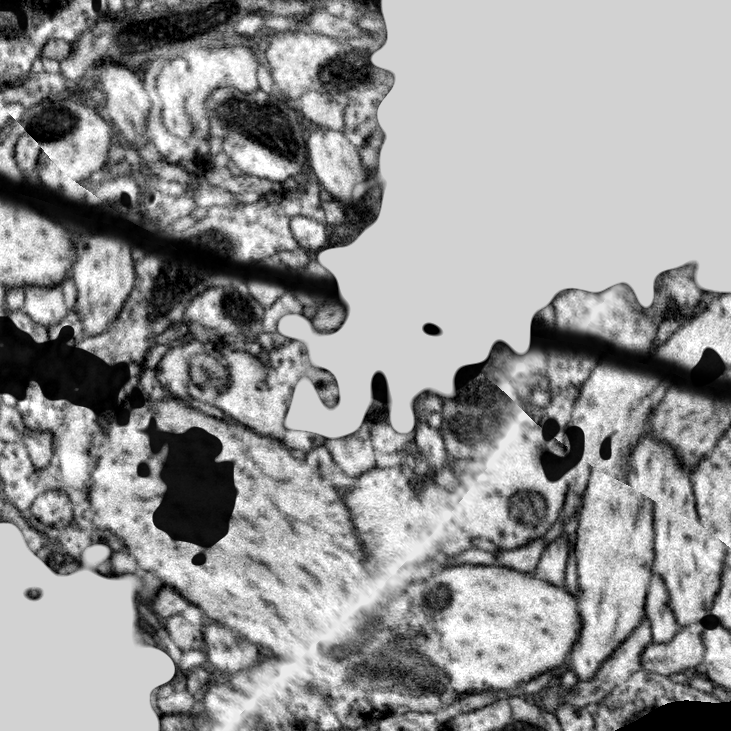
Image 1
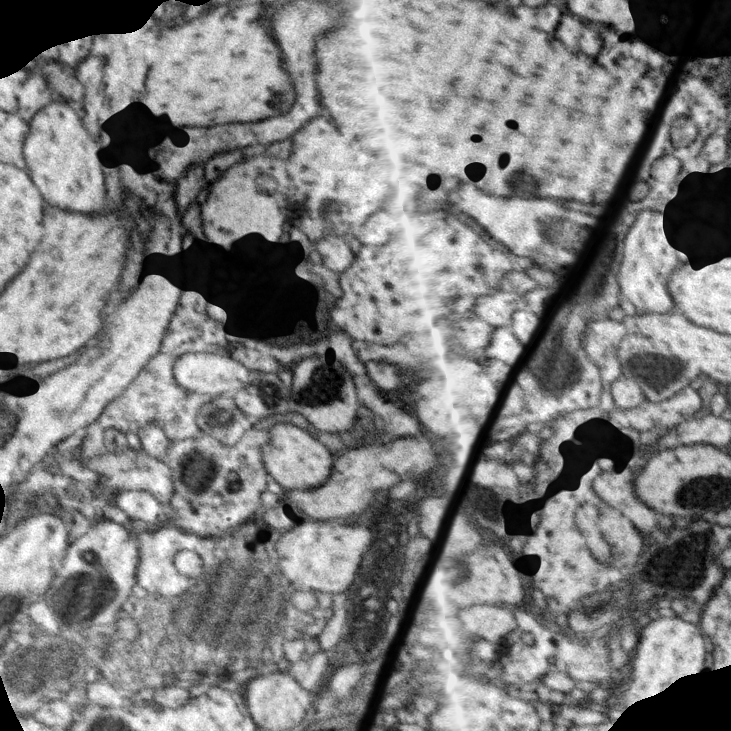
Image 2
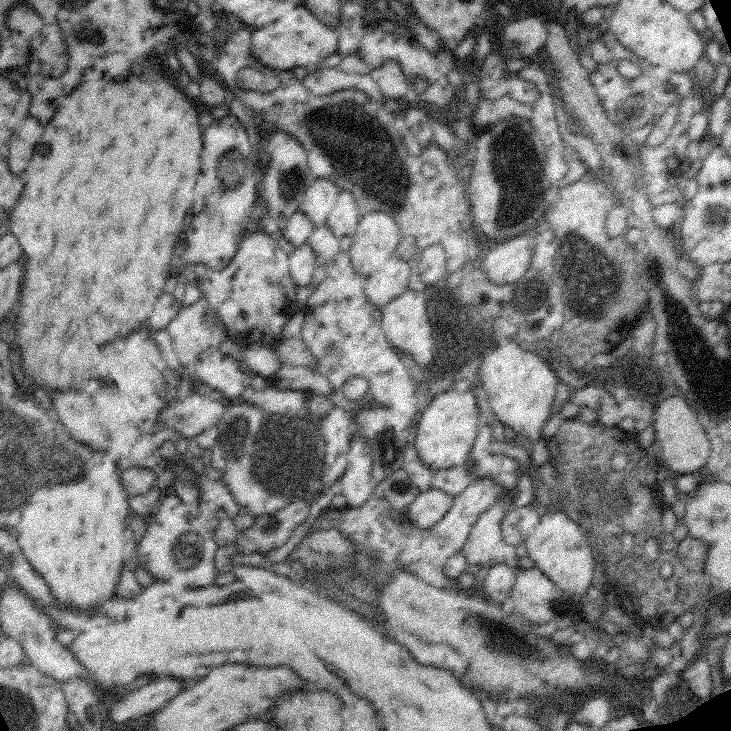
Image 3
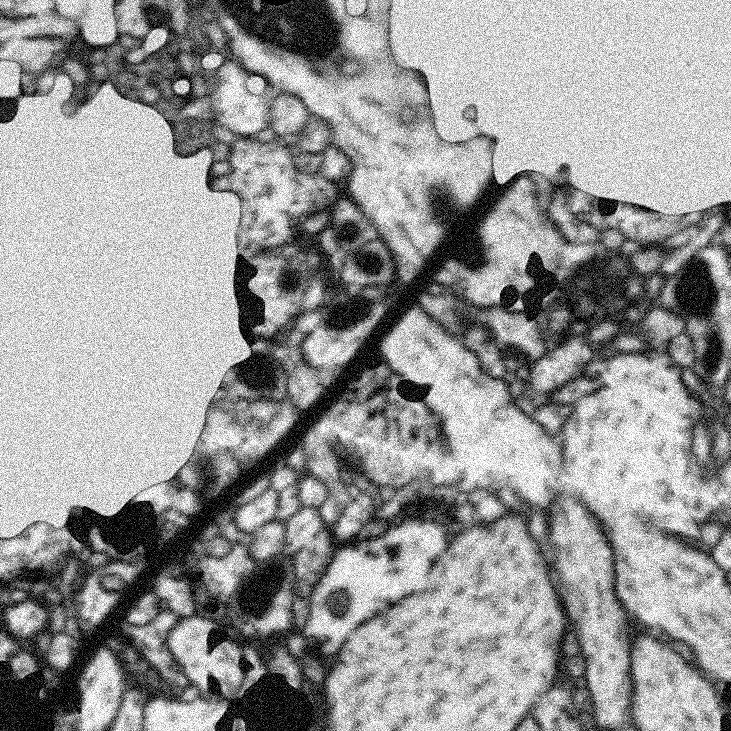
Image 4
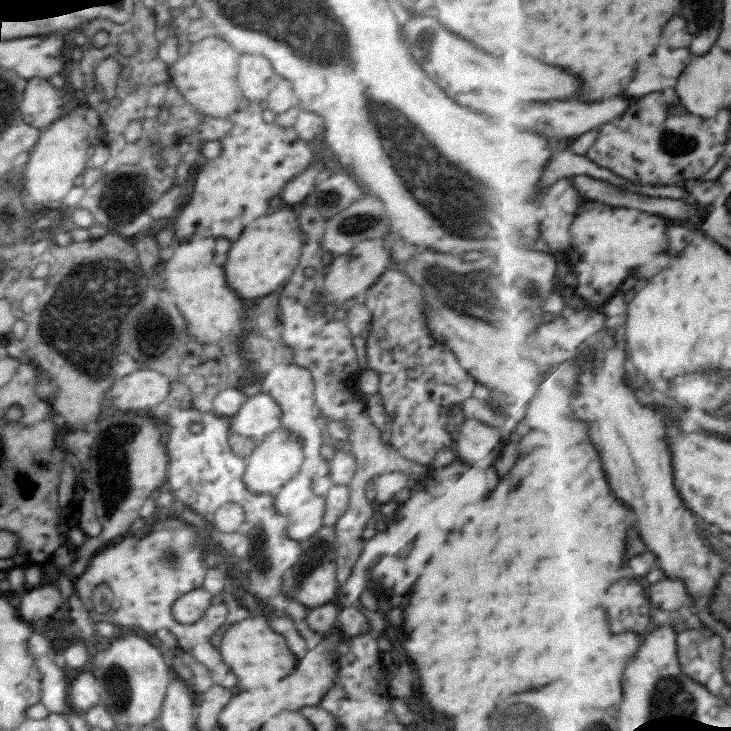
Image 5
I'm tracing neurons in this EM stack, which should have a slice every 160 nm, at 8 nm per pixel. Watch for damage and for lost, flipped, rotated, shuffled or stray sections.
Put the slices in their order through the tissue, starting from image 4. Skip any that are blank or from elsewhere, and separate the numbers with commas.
4, 5, 3, 1, 2

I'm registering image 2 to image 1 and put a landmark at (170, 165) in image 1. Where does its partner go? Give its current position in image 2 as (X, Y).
(597, 470)

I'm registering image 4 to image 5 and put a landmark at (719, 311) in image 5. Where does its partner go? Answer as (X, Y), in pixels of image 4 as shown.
(655, 395)

